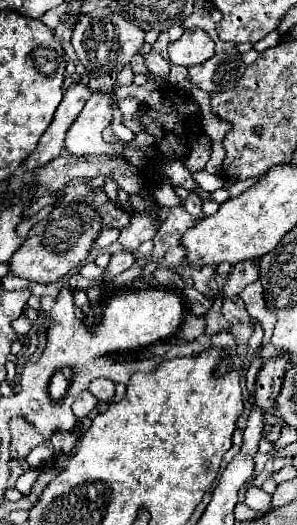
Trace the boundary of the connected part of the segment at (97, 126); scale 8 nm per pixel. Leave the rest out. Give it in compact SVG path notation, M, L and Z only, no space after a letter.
M108 90L92 92L82 114L66 134L66 150L76 156L114 154L116 144L106 144L102 140L102 130L112 122L112 108L116 104L118 100Z

